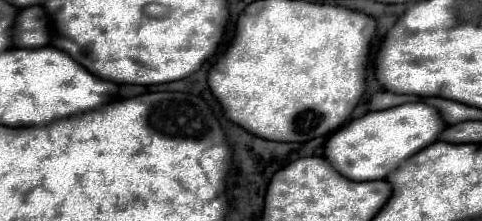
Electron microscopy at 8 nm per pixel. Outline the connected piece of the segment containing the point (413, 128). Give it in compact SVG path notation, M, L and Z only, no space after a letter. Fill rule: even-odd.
M425 102L401 104L389 110L369 112L345 124L327 140L325 158L337 168L337 172L349 176L349 180L385 180L401 162L437 142L443 130L445 122L437 108Z

